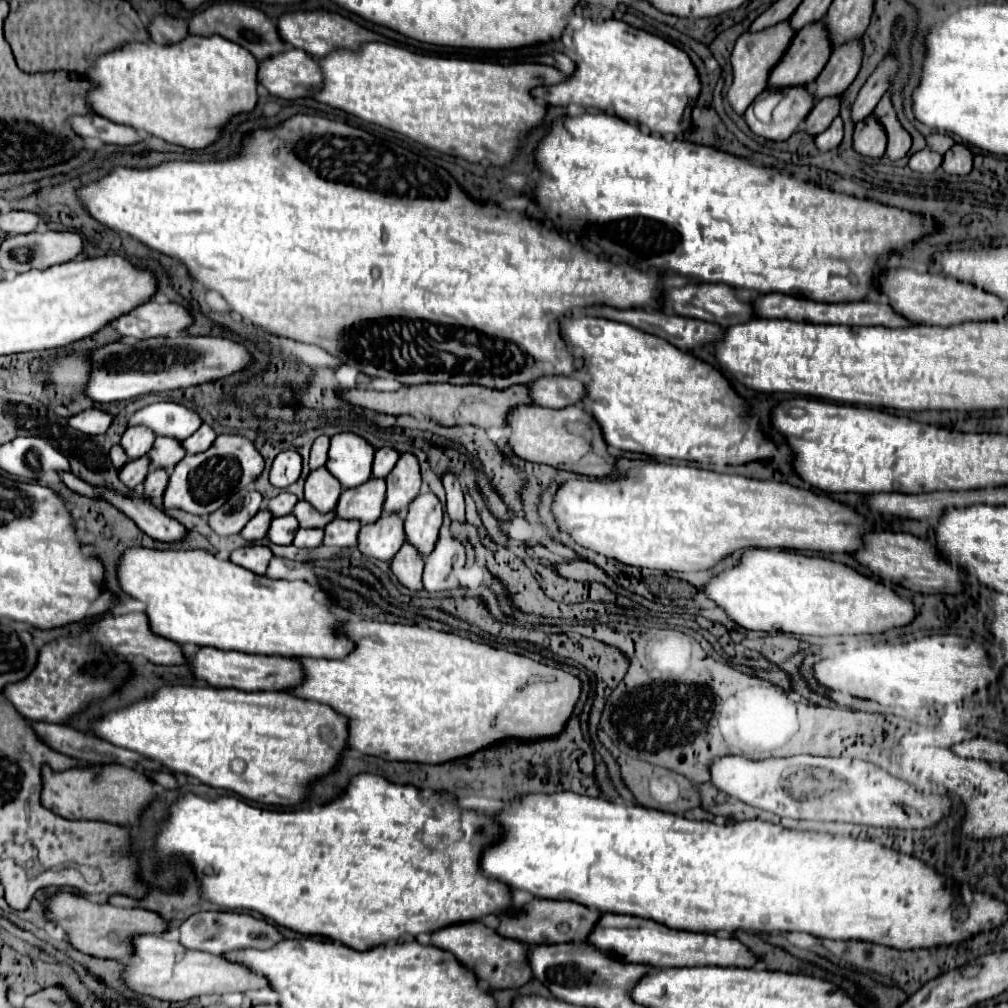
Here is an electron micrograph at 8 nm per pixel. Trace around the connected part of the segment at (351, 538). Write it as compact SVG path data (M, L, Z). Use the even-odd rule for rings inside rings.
M334 518L324 526L324 546L338 546L338 548L356 546L358 530L360 524L356 520Z

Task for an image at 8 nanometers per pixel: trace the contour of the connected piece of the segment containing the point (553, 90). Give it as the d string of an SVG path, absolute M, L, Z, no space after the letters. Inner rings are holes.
M586 18L584 26L572 32L572 44L578 56L576 70L564 82L532 88L534 100L552 106L574 102L582 108L596 108L662 136L676 136L690 128L688 118L700 94L700 80L686 52L614 18L602 22Z

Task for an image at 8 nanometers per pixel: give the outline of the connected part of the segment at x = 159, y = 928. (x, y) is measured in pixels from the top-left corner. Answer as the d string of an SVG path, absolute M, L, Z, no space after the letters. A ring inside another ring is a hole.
M56 892L48 894L42 902L46 918L60 926L66 934L66 940L80 952L96 956L96 958L112 958L120 960L130 954L130 938L136 934L160 934L166 930L166 922L150 910L140 908L120 908L110 902L98 904L88 900L86 896L72 894L72 892ZM126 918L126 920L124 920Z

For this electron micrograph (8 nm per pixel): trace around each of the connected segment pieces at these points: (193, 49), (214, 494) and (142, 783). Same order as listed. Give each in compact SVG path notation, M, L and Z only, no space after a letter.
M190 34L176 44L156 44L148 42L126 42L124 46L100 54L94 64L86 70L86 78L92 88L86 94L92 110L118 124L134 126L136 130L148 132L156 138L162 138L172 144L180 144L190 150L204 148L218 138L220 124L238 112L248 112L256 106L258 100L258 82L254 80L254 72L258 68L258 60L246 52L242 46L232 44L230 40L214 34L214 36L196 36Z
M228 434L218 436L206 452L186 456L178 462L178 466L170 474L170 482L164 492L164 506L180 508L196 516L208 516L210 512L218 510L234 490L250 486L262 470L264 458L248 438Z
M90 764L68 768L62 772L42 766L42 794L44 808L68 820L102 820L114 824L136 824L138 812L156 796L150 778L138 768L126 768L122 764Z

